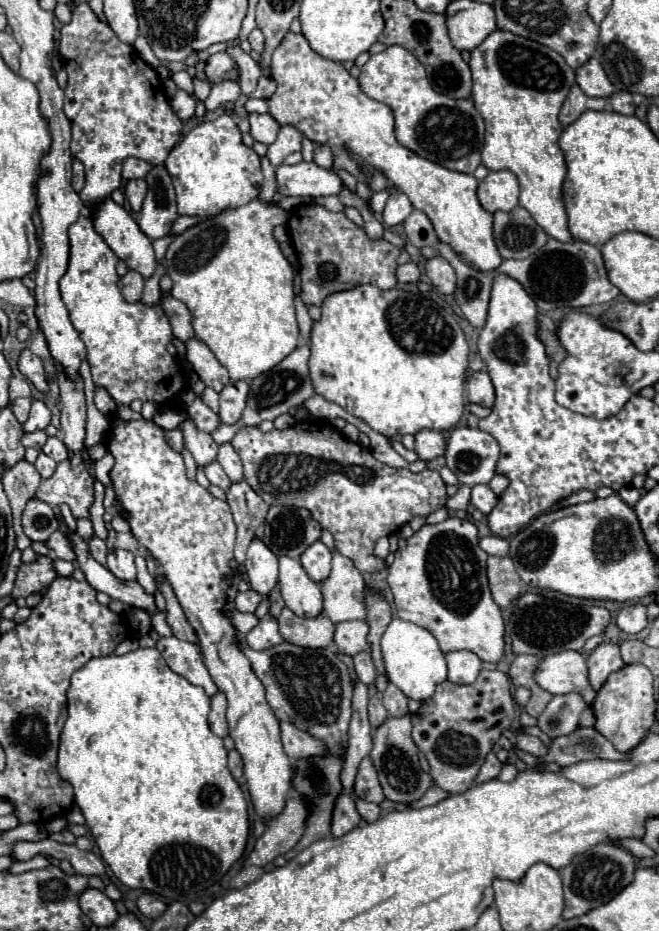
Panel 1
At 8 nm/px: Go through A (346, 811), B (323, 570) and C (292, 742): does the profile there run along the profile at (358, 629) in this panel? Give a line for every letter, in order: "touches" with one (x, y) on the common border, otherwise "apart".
A: apart
B: apart
C: apart

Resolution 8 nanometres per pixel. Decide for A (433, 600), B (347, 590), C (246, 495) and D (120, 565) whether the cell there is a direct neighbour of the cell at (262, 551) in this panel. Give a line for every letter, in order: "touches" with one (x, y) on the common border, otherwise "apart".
A: apart
B: apart
C: touches (247, 549)
D: apart

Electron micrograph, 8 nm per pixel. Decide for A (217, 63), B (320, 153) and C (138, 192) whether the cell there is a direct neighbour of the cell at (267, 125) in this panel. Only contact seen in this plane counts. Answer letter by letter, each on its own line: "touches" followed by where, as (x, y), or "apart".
A: apart
B: apart
C: apart

